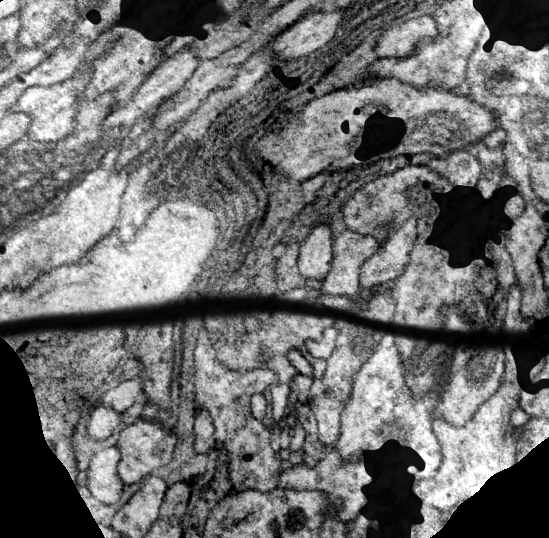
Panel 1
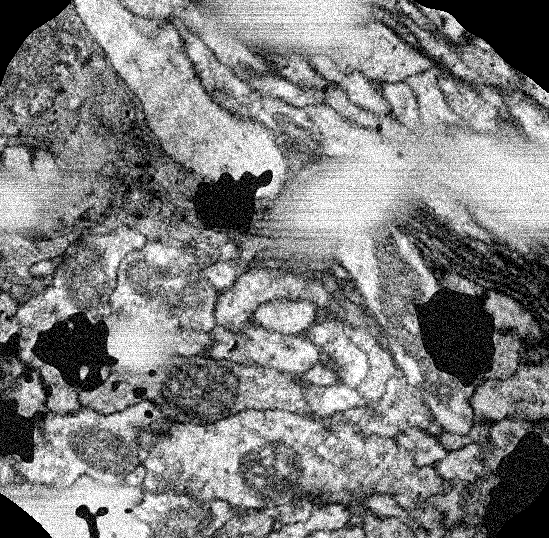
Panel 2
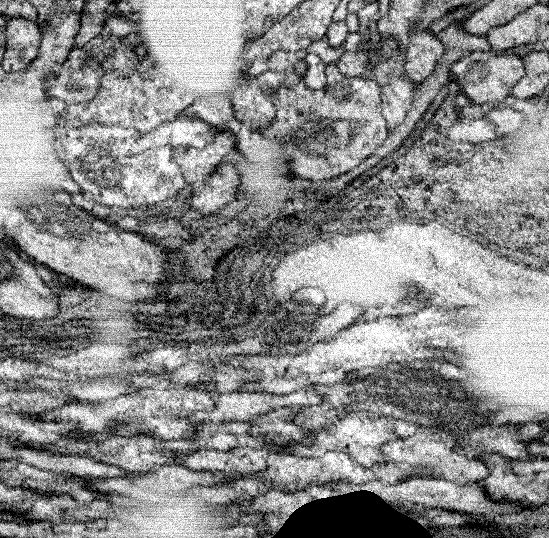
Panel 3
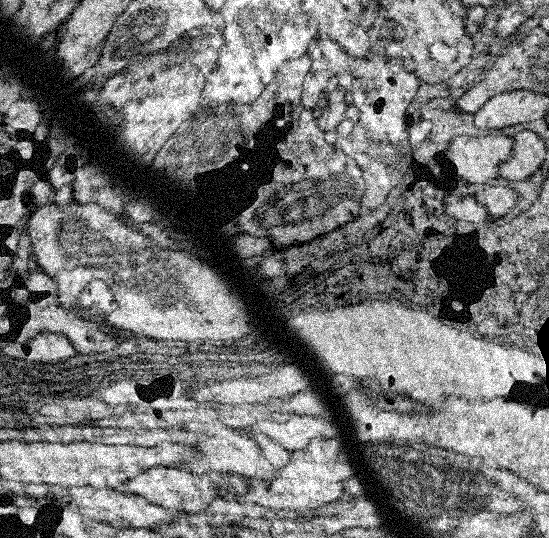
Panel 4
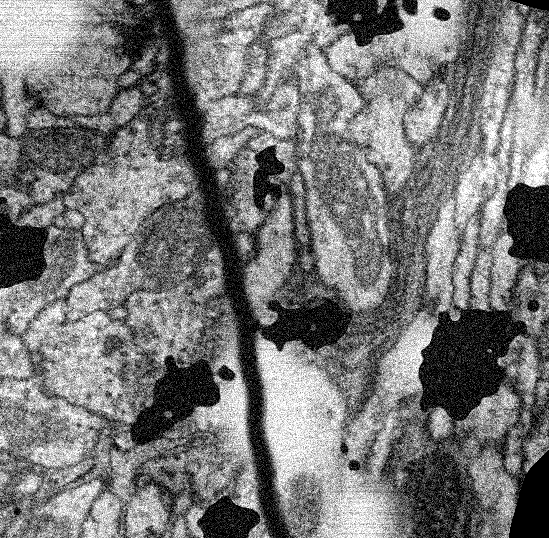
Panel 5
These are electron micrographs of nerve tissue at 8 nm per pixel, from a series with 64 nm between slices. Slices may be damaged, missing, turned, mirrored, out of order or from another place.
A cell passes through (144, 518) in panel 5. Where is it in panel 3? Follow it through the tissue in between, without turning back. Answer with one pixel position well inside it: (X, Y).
(485, 78)

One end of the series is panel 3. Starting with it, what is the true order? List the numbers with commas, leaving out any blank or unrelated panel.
3, 1, 4, 2, 5

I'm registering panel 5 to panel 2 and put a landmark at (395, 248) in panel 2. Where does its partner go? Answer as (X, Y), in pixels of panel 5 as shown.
(370, 227)

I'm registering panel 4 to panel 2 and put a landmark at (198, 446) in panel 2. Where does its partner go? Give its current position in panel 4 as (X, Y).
(181, 93)

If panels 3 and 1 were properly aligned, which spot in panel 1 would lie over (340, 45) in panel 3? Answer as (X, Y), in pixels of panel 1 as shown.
(291, 395)

